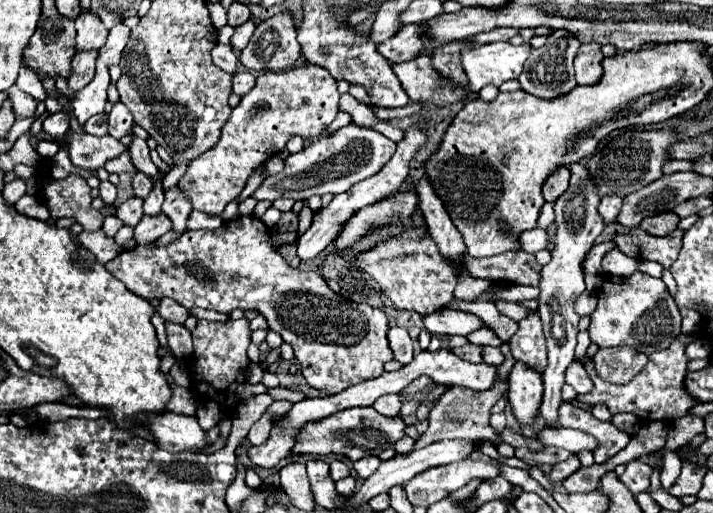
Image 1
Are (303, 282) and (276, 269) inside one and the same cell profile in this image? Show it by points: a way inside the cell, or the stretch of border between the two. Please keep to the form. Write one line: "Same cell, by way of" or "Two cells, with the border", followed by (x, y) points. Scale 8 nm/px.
Same cell, by way of (290, 273)

